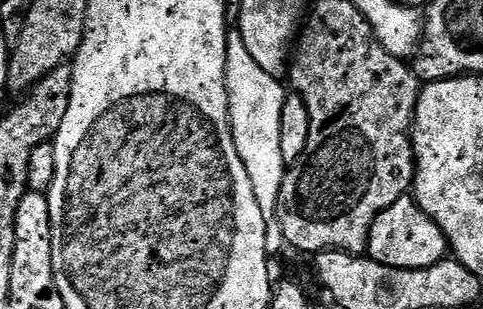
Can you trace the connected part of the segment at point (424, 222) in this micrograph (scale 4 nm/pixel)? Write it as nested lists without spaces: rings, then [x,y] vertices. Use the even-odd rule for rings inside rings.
[[[411,195],[403,196],[394,206],[382,210],[370,226],[367,255],[388,268],[422,270],[434,266],[449,255],[448,240],[436,223],[420,208]]]

